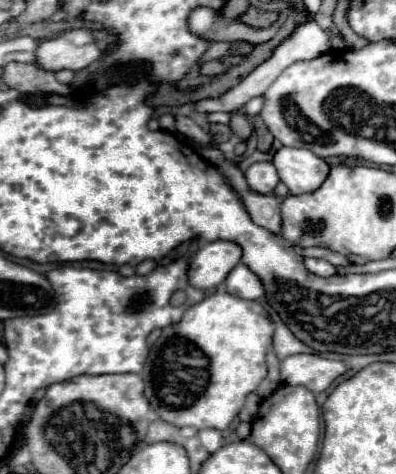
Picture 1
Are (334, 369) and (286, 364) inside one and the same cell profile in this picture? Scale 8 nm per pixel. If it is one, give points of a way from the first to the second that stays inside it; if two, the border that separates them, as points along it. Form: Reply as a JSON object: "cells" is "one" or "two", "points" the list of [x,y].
{"cells":"one","points":[[329,367],[306,370]]}

